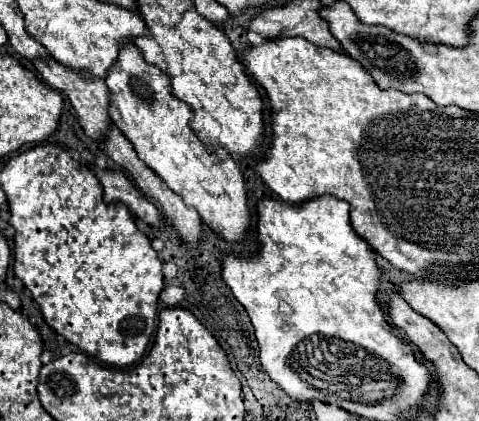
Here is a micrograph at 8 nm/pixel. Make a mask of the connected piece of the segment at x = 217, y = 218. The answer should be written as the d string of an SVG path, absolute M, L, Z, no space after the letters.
M126 45L114 63L114 69L110 69L106 85L112 95L110 117L134 145L138 157L150 165L188 207L194 207L216 235L230 243L242 243L250 227L244 177L226 151L210 151L188 127L192 111L186 103L172 99L168 79L142 57L142 51L138 51L136 45Z

